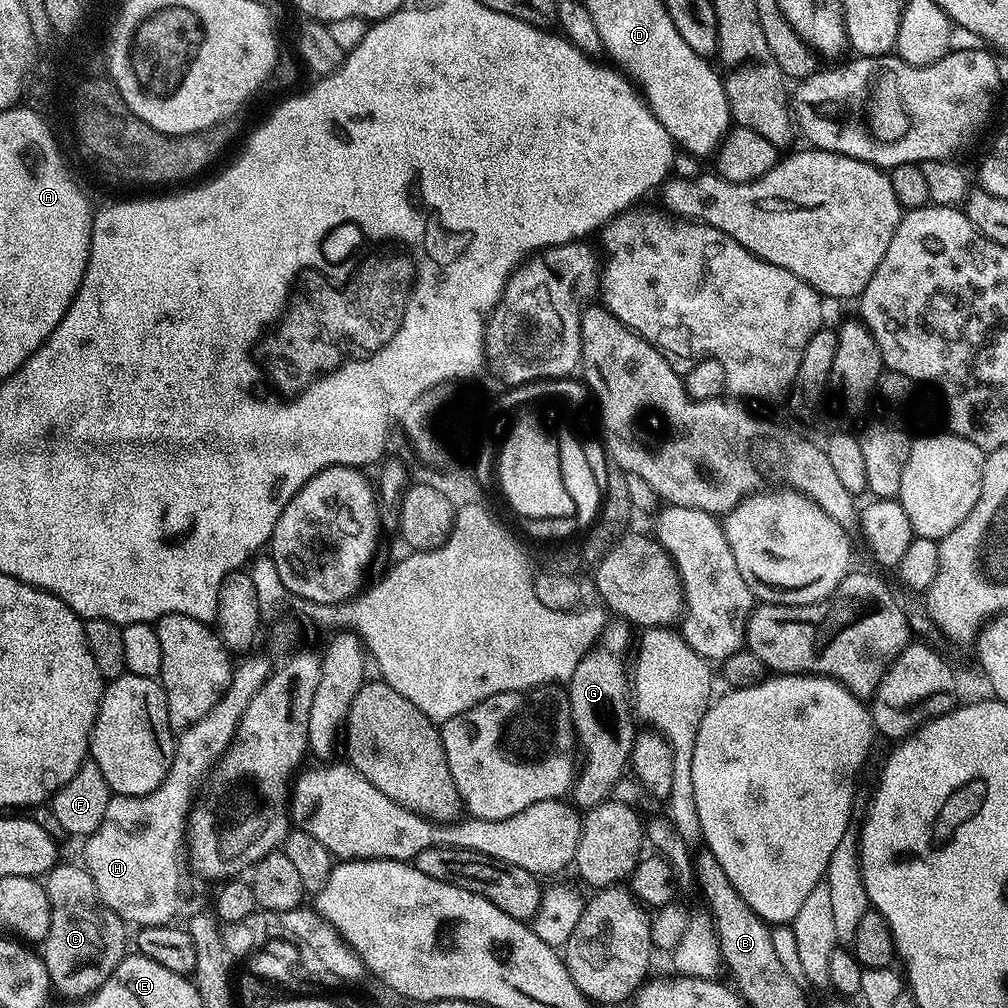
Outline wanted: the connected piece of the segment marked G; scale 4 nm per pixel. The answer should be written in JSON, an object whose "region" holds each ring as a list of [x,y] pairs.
{"region":[[[616,618],[611,622],[605,623],[604,634],[600,637],[595,648],[592,648],[586,655],[582,658],[582,662],[578,662],[578,666],[574,670],[574,674],[566,682],[566,688],[568,688],[568,696],[566,695],[566,703],[570,714],[572,715],[572,730],[576,733],[576,743],[578,745],[579,755],[582,757],[582,763],[579,765],[578,771],[575,773],[574,779],[572,781],[572,786],[570,789],[570,800],[577,809],[587,810],[604,803],[605,800],[609,799],[613,795],[612,792],[616,788],[616,783],[623,778],[624,772],[629,771],[630,761],[632,758],[632,743],[635,742],[638,735],[638,728],[632,725],[632,720],[634,721],[634,712],[630,707],[630,676],[626,671],[626,664],[624,668],[624,651],[628,648],[628,631],[630,631],[629,625],[625,621]]]}

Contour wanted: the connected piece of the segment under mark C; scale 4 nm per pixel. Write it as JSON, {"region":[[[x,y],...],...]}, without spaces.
{"region":[[[57,863],[47,872],[43,885],[50,898],[50,930],[42,941],[42,959],[51,987],[71,998],[90,996],[124,961],[130,948],[129,929],[125,920],[104,904],[83,863]]]}

